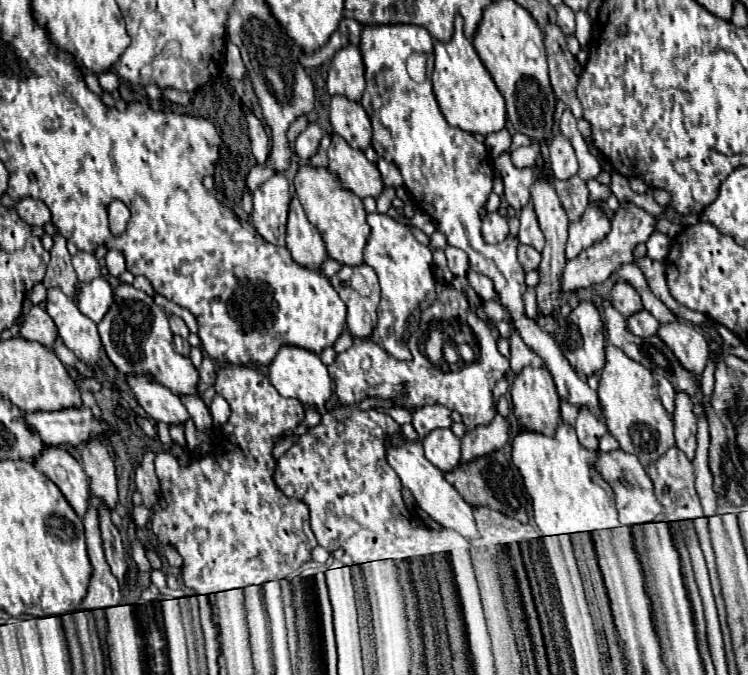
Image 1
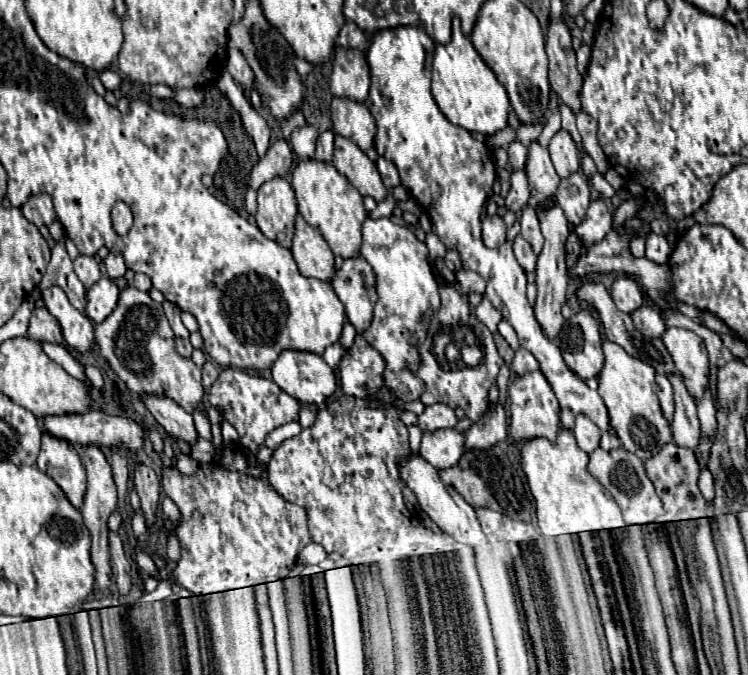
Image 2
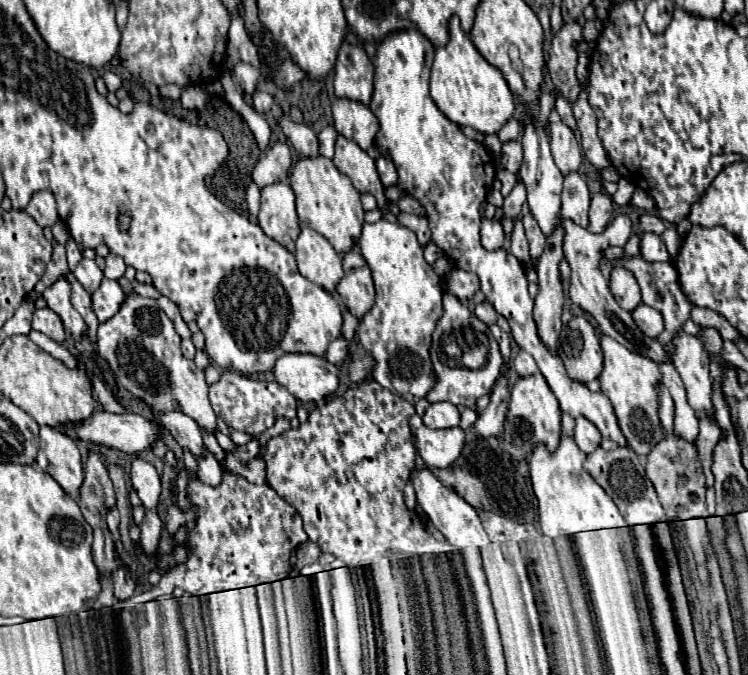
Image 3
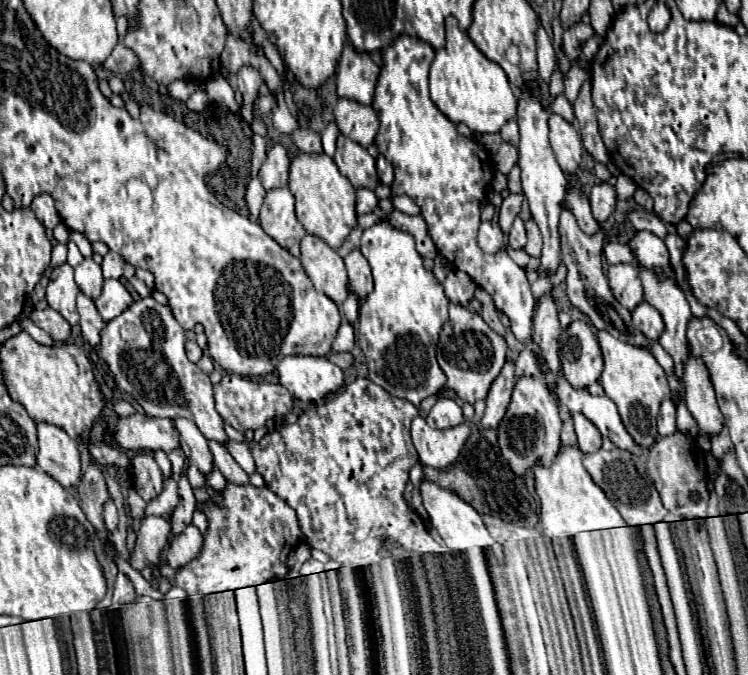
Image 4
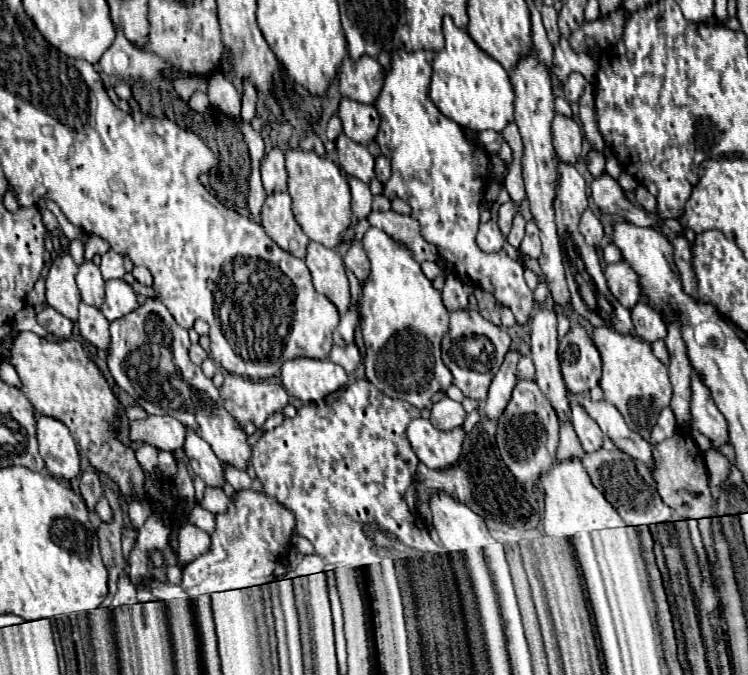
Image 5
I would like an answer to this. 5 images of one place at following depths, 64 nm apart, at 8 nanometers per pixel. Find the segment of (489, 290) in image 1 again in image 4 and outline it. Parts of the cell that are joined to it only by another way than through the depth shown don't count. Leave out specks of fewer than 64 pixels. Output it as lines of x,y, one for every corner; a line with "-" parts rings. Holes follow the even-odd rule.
450,272
444,280
444,294
452,304
460,304
460,306
468,306
470,298
474,296
476,284
472,282
472,278
466,272

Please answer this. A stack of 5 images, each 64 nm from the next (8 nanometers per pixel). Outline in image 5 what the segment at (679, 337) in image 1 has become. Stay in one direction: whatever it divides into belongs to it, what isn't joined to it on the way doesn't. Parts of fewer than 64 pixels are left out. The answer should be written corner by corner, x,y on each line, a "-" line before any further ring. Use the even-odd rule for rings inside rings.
692,374
692,428
708,436
714,448
728,444
730,440
726,418
716,408
708,388
704,388
704,382
696,374

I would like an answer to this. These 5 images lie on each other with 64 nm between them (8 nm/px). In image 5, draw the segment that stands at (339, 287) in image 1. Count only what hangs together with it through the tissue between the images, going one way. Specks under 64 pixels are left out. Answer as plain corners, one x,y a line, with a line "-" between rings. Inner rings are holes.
352,240
350,248
348,248
346,256
344,256
344,264
346,264
346,268
350,268
356,274
356,278
360,282
366,280
366,276
368,276
368,264
370,262
368,262
368,256
366,256
360,240

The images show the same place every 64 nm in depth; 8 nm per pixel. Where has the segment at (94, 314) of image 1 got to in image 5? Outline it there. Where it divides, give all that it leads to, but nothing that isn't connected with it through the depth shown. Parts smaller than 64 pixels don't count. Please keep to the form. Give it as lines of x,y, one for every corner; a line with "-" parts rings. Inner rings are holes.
108,280
106,282
106,302
102,308
102,314
112,322
116,318
122,318
138,308
138,298
132,286
124,280

